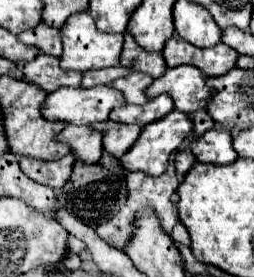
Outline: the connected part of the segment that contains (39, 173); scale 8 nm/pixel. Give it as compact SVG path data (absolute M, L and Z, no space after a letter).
M65 155L59 161L37 161L31 157L21 157L19 165L27 177L41 185L49 185L53 189L61 189L71 177L71 169L75 163L75 155Z

